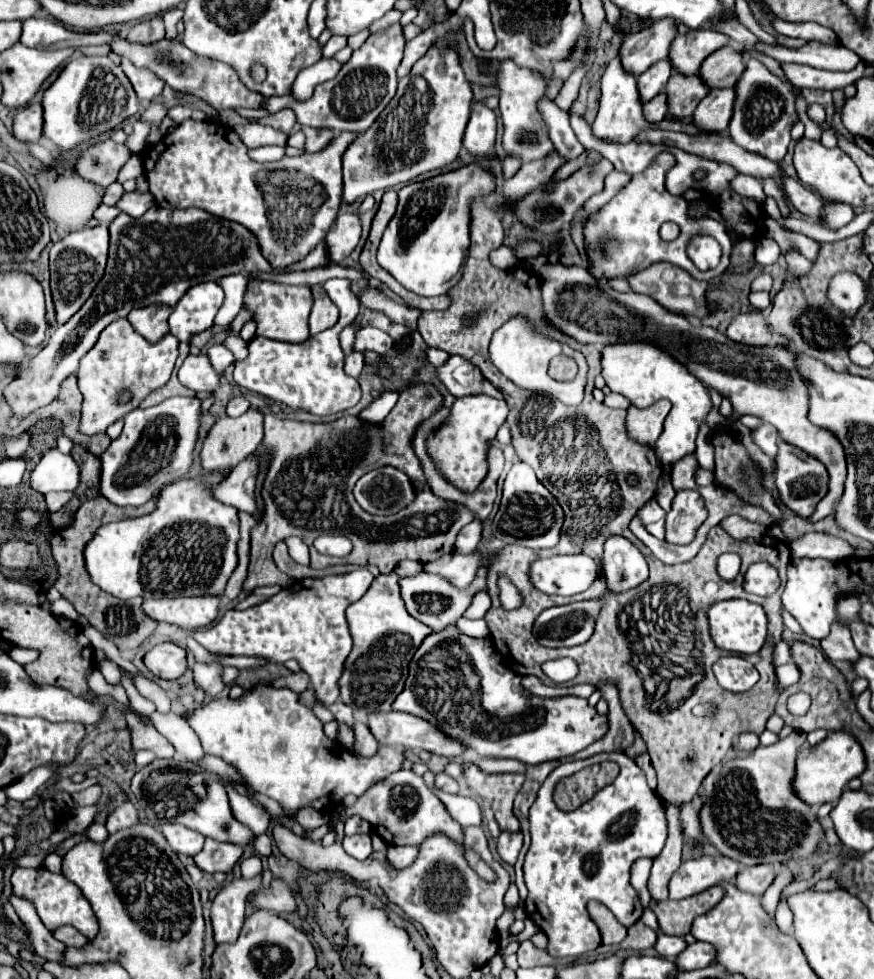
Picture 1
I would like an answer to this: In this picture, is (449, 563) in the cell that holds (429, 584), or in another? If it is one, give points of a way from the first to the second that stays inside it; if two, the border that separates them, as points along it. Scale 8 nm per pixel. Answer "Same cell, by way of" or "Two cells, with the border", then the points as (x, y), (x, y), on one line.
Two cells, with the border (423, 571), (443, 576), (447, 578), (447, 581), (451, 582), (451, 585), (456, 585), (459, 589), (465, 589), (475, 580), (479, 569), (483, 566)

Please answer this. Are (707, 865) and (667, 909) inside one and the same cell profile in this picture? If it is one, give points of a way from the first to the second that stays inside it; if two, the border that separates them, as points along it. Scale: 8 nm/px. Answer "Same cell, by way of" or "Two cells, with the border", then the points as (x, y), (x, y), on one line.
Two cells, with the border (669, 899), (683, 900), (704, 892), (708, 888), (723, 885)

